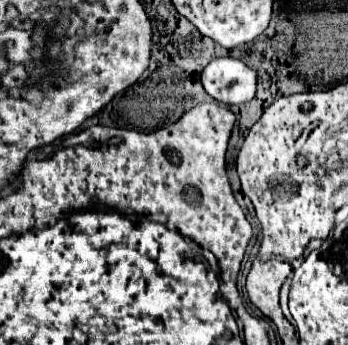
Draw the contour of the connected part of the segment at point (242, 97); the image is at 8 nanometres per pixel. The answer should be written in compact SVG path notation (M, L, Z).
M212 58L202 72L202 84L222 104L244 104L256 94L256 70L238 58Z

